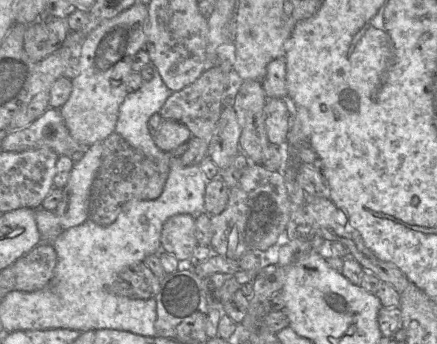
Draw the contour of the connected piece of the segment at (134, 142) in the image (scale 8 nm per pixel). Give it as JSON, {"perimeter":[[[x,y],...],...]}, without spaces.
{"perimeter":[[[155,69],[152,80],[144,82],[137,91],[128,93],[120,105],[115,132],[121,135],[133,148],[146,156],[163,152],[154,142],[153,135],[148,128],[148,121],[153,114],[159,113],[172,93]]]}

